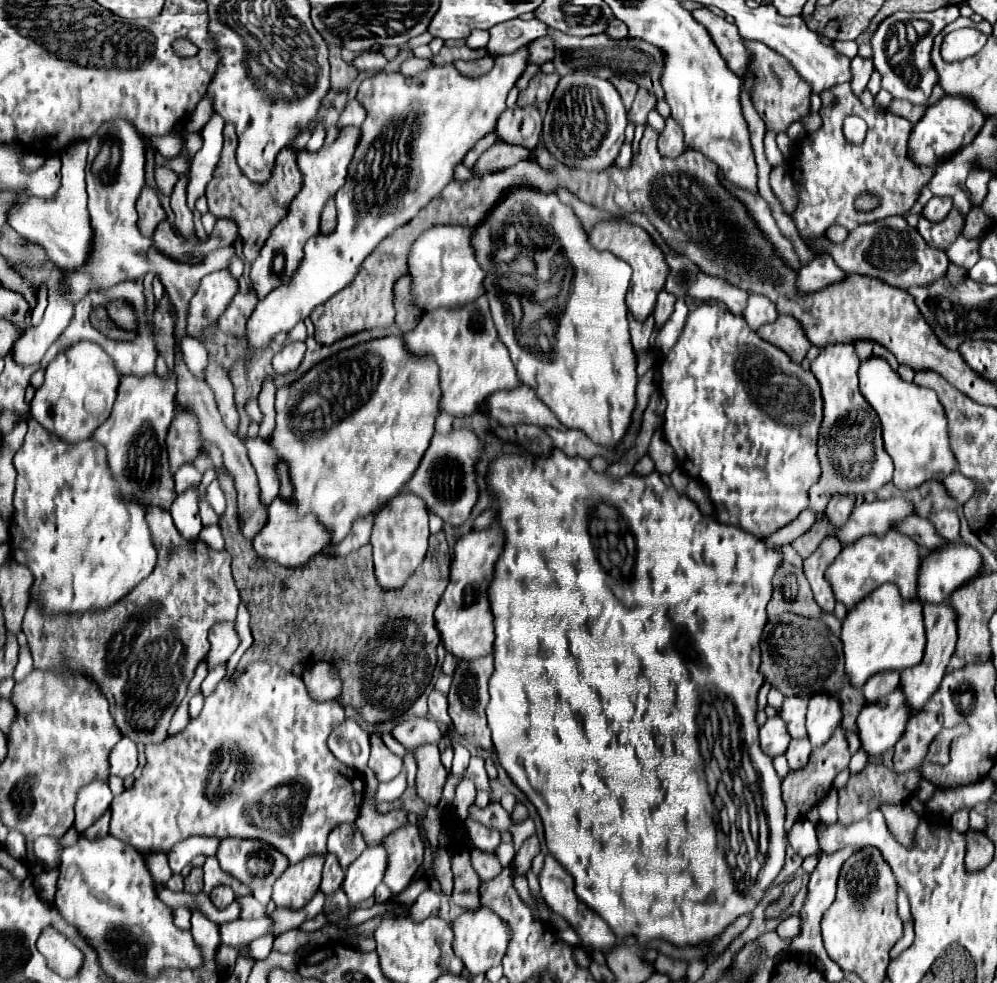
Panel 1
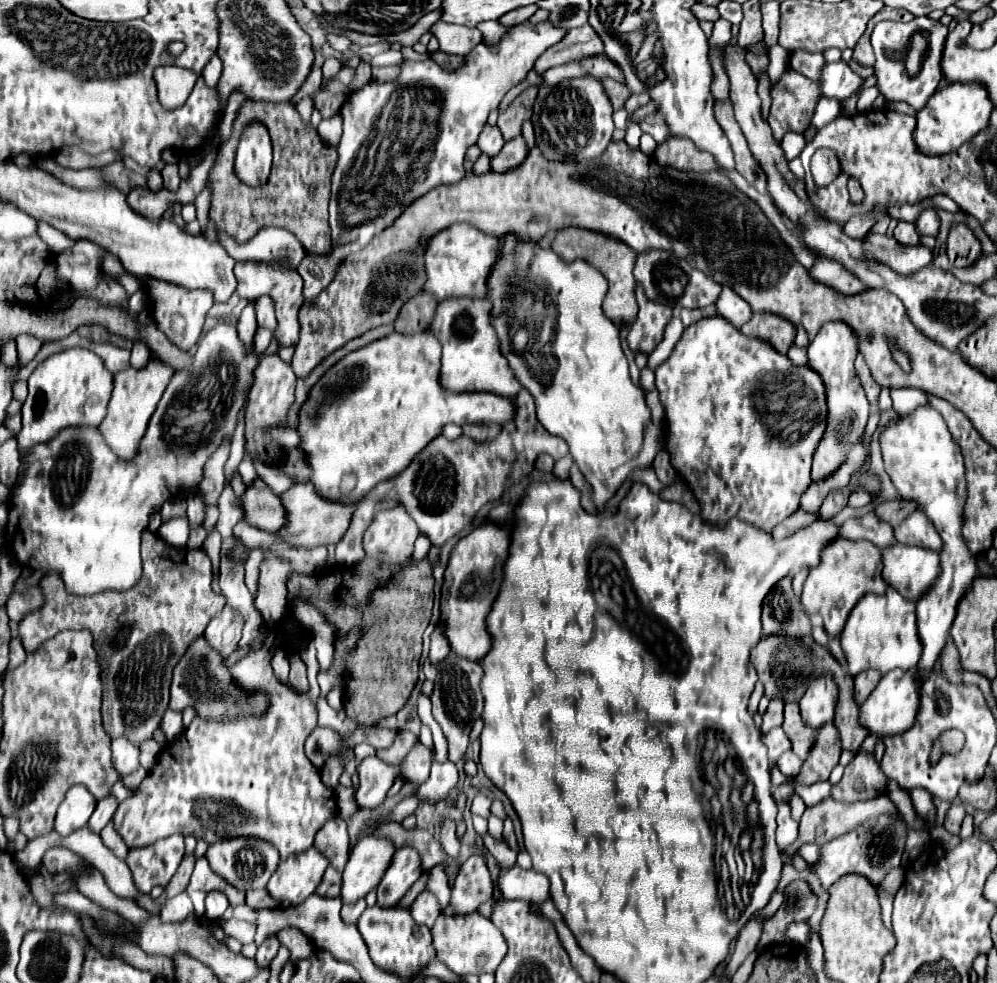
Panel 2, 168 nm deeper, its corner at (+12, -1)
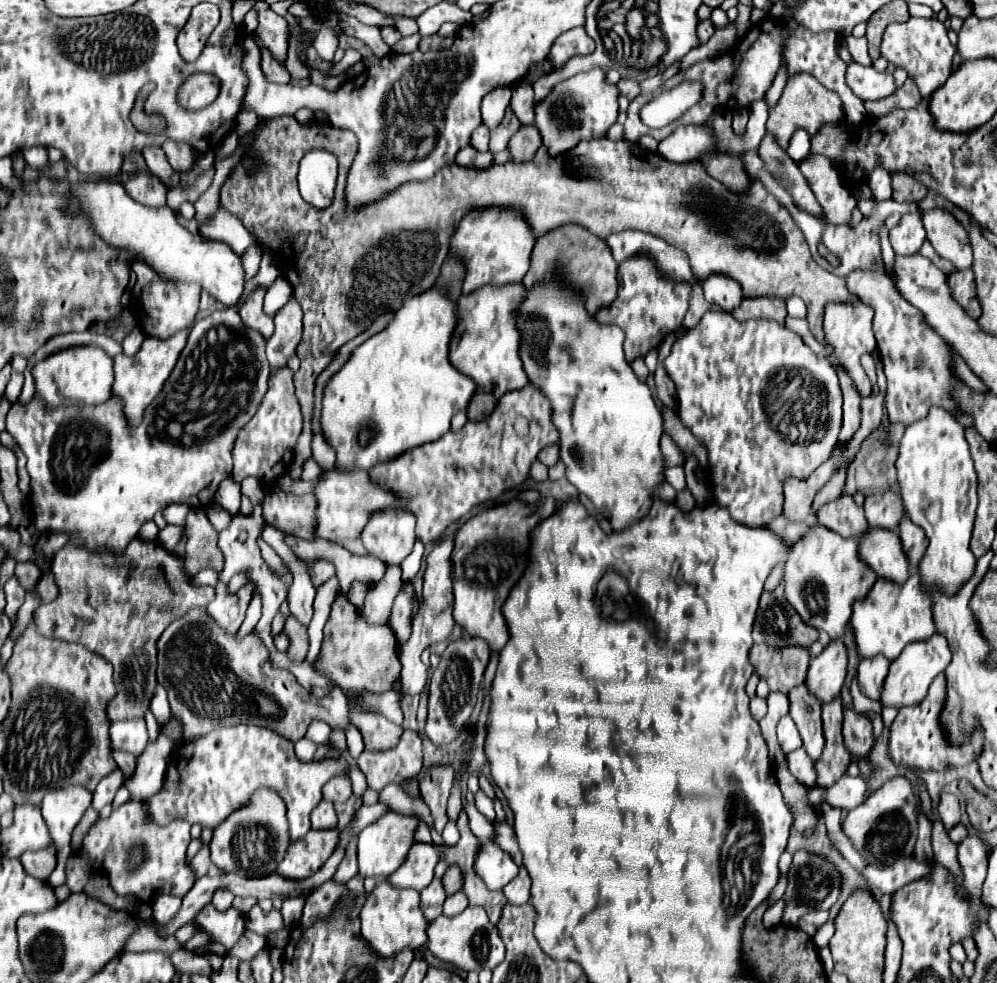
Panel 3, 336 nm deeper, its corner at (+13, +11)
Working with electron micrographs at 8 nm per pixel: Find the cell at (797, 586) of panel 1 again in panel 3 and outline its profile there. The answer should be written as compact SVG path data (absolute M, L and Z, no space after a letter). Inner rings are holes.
M780 582L774 590L764 590L760 608L754 622L754 642L768 646L810 646L818 640L818 632L804 624L798 612L788 606L784 596L784 584Z

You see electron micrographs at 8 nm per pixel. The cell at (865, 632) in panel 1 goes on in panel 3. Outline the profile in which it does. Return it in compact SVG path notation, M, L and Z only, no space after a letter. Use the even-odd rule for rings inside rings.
M912 574L906 584L898 586L892 580L878 578L868 596L854 602L854 612L850 618L858 654L860 658L872 658L876 654L894 660L908 644L928 640L936 628L932 620L932 606L920 588L920 576Z

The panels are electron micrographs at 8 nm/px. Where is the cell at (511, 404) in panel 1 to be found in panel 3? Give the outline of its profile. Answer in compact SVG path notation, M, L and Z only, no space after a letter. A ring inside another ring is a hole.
M430 288L406 300L394 320L382 332L360 344L348 362L328 380L322 398L320 426L326 442L336 450L336 468L370 470L374 464L392 460L418 444L438 440L438 436L450 430L450 418L458 410L468 408L476 394L476 384L454 370L448 360L448 342L458 322L454 308L456 302L448 300L444 288Z

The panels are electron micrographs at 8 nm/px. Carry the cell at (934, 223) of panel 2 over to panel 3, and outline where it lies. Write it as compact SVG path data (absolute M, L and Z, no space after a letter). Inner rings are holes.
M932 208L922 212L922 222L928 240L942 258L948 258L958 270L970 268L970 240L952 212L944 208Z

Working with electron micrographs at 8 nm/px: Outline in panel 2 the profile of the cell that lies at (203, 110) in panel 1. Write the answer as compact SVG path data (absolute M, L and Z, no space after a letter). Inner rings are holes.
M214 55L202 72L205 83L209 87L215 87L217 85L222 74L222 69L223 66L220 58L218 55Z

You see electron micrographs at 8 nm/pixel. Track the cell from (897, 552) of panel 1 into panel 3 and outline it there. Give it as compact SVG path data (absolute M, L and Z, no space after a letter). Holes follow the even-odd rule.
M820 524L810 528L798 542L794 542L784 564L786 598L806 624L826 632L832 636L832 640L844 636L846 624L852 616L852 602L866 596L876 580L876 572L862 562L858 554L858 540L842 538Z

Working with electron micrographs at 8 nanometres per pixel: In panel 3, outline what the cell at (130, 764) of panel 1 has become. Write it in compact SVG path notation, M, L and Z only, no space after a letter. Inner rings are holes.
M144 718L112 722L110 724L110 740L116 750L128 752L132 756L140 756L148 744Z

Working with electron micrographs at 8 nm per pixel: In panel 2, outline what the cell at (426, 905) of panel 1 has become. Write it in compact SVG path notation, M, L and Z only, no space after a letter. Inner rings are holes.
M423 892L421 898L415 900L415 904L411 906L411 916L415 918L415 922L427 928L433 928L439 914L441 914L441 906L437 902L437 896L431 892Z

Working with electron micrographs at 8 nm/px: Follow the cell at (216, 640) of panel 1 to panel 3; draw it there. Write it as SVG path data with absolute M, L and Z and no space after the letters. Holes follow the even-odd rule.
M226 584L216 586L216 598L208 606L208 614L218 622L218 626L228 634L234 636L240 624L244 622L244 614L248 608L248 602L252 600L254 586L246 584L238 592L230 594L226 590Z

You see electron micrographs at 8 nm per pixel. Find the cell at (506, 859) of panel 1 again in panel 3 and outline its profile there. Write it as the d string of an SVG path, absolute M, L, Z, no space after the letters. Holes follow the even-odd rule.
M478 792L478 794L476 794L476 808L478 808L478 812L482 812L488 820L494 820L494 818L496 818L494 802L492 802L484 792Z

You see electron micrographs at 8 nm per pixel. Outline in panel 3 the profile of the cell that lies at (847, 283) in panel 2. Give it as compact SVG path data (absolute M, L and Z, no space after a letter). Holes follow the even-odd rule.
M852 270L846 276L846 288L860 296L860 300L868 306L874 308L876 316L874 316L874 334L876 334L876 342L878 342L878 352L880 358L884 362L884 372L888 378L888 394L886 394L886 406L888 406L888 416L890 422L900 422L904 426L922 420L928 412L930 406L942 406L946 410L958 410L958 406L954 404L954 400L950 398L952 392L952 378L954 378L954 368L950 364L950 354L946 350L946 342L934 332L934 328L930 328L922 316L922 312L914 310L914 306L910 302L906 302L898 290L894 288L894 284L888 280L886 274L878 274L872 270Z

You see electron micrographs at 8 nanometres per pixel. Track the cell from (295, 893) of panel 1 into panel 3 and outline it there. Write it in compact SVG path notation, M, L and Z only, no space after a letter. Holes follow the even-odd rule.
M310 830L302 840L288 846L284 860L278 864L276 874L292 880L310 878L330 858L338 844L340 830Z

